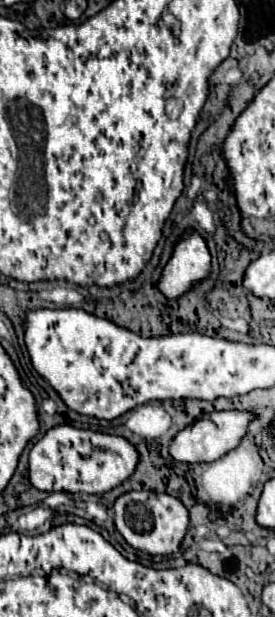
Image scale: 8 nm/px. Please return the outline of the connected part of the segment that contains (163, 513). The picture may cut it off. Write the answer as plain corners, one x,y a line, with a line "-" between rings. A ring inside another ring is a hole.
138,490
138,492
124,492
114,502
114,524
118,532
124,536
124,540
138,550
144,550
148,554
172,554
180,548
182,538
188,530
188,510
184,504
164,492
154,490

